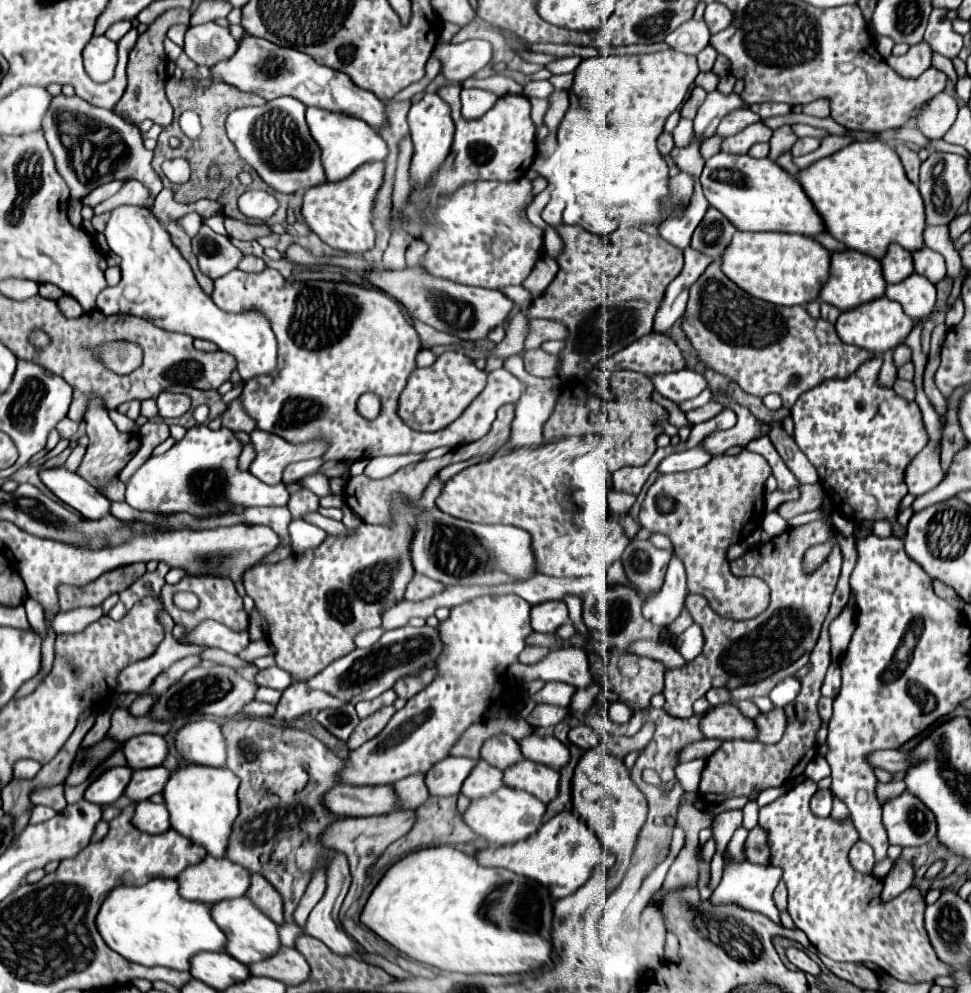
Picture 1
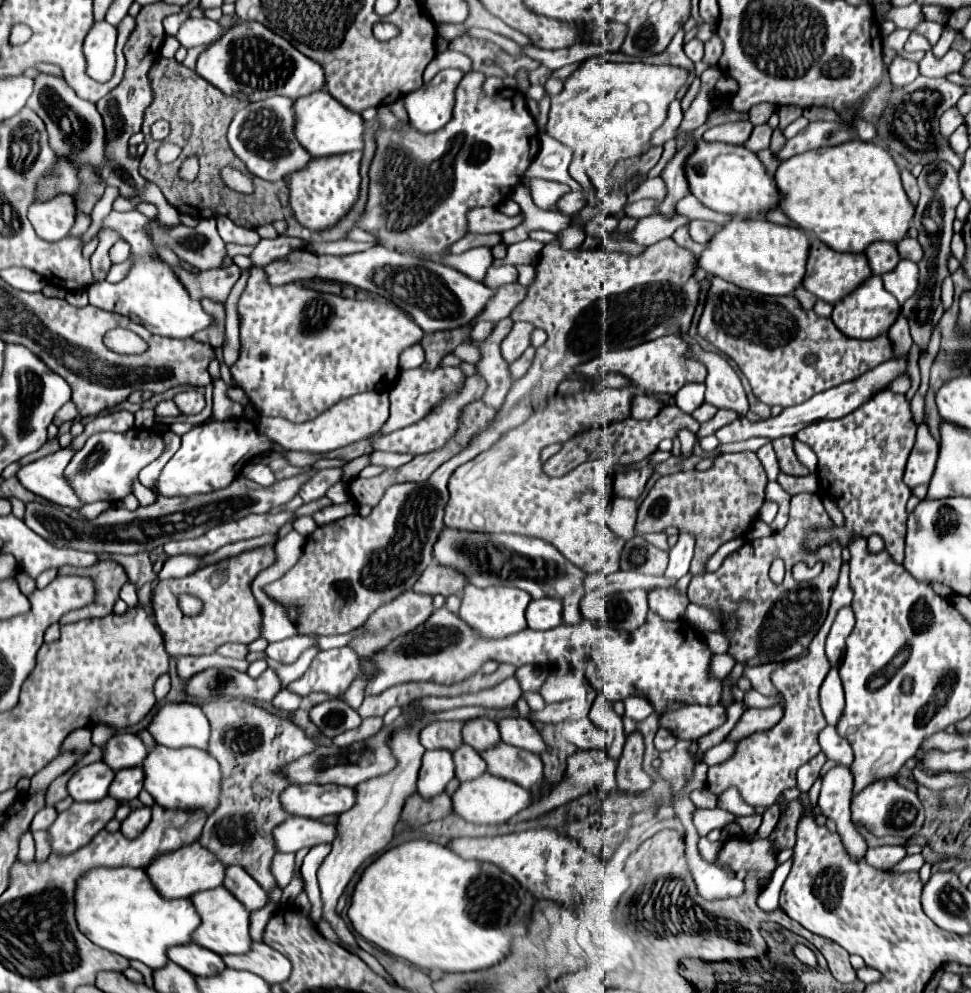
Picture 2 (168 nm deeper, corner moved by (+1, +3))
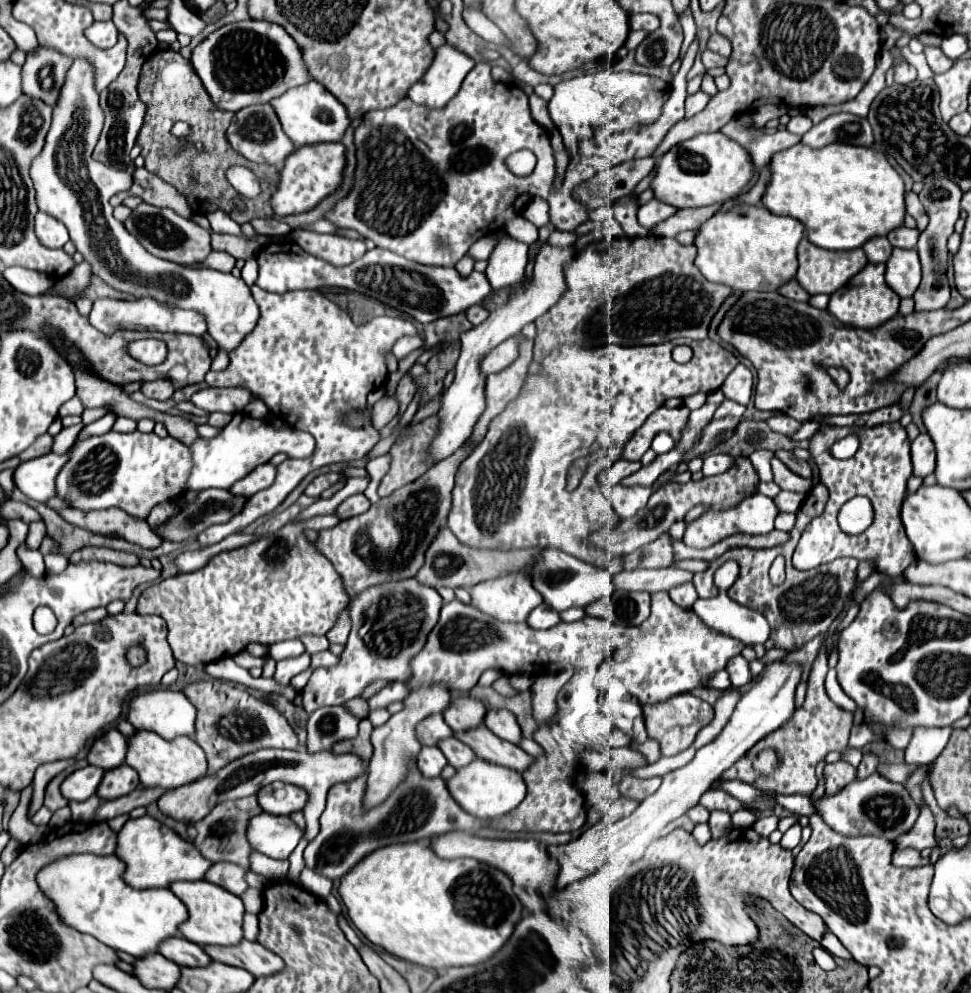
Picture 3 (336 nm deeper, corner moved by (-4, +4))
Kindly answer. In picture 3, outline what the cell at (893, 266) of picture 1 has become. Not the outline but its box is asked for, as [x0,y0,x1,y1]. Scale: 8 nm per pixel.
[863,237,893,263]

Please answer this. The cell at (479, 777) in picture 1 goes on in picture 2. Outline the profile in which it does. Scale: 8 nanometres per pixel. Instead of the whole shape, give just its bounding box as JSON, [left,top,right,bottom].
[454,744,488,782]

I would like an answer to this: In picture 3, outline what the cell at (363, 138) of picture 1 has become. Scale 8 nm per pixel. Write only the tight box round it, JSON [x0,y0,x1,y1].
[269,81,349,147]

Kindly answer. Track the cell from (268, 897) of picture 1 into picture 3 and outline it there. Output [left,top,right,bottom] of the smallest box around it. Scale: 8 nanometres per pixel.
[205,863,247,895]

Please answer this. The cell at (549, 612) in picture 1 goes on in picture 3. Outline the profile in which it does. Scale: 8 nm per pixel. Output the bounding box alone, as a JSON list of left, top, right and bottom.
[527,603,559,629]

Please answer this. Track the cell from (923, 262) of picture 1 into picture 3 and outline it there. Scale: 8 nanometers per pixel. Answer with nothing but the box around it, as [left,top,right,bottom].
[887,225,919,249]

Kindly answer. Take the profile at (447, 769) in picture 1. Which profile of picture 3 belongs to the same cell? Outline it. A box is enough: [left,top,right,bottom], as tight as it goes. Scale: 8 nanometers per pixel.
[417,747,447,777]

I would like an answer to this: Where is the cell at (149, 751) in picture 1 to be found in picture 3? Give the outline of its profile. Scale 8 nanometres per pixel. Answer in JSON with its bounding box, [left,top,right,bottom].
[87,727,127,771]

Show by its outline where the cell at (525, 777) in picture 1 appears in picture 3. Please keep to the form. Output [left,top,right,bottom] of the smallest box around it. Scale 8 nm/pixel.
[453,727,533,773]

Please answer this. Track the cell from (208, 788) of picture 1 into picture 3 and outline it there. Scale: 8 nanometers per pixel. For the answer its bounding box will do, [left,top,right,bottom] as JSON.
[125,731,207,789]

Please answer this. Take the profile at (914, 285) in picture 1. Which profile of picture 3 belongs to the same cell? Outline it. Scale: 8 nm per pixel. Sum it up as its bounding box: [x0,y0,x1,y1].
[885,247,921,297]

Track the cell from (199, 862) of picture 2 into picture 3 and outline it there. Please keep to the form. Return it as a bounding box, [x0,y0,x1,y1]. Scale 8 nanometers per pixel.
[115,815,211,889]

